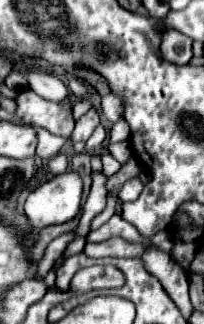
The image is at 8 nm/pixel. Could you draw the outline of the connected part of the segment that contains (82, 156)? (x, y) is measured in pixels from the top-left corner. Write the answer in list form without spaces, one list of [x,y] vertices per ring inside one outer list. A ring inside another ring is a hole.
[[[87,153],[74,154],[70,160],[70,170],[78,172],[83,181],[82,206],[86,202],[90,192],[92,178],[91,178],[91,156]]]

